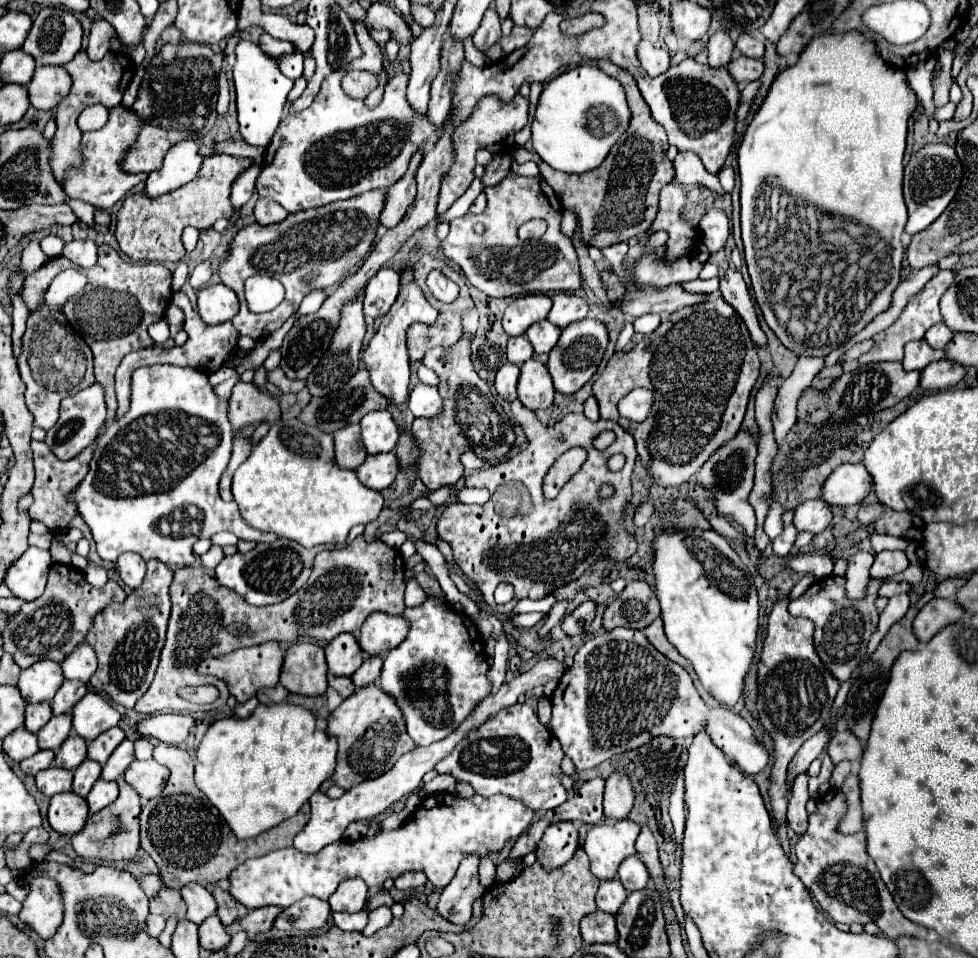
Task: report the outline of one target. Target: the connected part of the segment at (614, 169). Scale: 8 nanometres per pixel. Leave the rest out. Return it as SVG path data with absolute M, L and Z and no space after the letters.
M599 61L599 67L607 75L617 77L623 83L625 93L627 93L627 103L633 113L631 127L613 145L613 149L607 155L607 159L603 161L603 165L589 173L581 173L581 175L561 173L561 171L551 169L537 153L531 153L523 147L515 147L511 153L511 159L515 163L535 161L539 165L541 177L553 187L553 191L557 193L561 203L579 217L579 225L581 225L585 243L603 249L603 247L627 241L631 237L639 237L651 227L651 223L659 211L659 191L663 185L673 181L675 169L673 169L673 163L667 159L669 143L667 143L665 129L661 129L661 125L657 125L653 121L651 111L649 111L647 103L643 101L633 75L629 71L613 65L611 61Z

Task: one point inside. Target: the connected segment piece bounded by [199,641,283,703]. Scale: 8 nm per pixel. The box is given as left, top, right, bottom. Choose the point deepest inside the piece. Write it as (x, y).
(245, 671)

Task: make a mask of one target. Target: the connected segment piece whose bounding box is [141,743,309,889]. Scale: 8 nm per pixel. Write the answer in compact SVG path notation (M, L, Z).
M157 743L153 749L153 759L169 767L171 777L163 793L151 799L141 809L141 847L153 857L169 887L181 889L187 883L209 885L227 879L229 873L243 861L251 857L263 857L275 849L291 847L293 837L309 821L309 803L305 803L305 807L301 807L301 811L293 819L287 819L285 823L265 831L263 835L239 841L229 825L217 817L219 811L197 789L193 781L193 759L185 749Z

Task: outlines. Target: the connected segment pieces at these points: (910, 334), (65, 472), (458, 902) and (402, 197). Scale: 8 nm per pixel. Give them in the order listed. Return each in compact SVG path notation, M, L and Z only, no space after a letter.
M941 271L937 277L933 277L929 283L925 283L925 287L923 287L917 295L913 295L913 297L907 301L907 305L905 305L903 313L899 315L899 319L897 319L891 327L887 327L885 331L881 331L881 333L877 333L877 335L873 337L873 341L875 341L873 349L867 351L865 355L861 355L861 357L859 357L859 363L901 361L901 359L903 359L903 345L905 345L907 341L923 339L923 335L927 333L927 329L929 329L931 325L935 325L935 323L941 321L939 299L941 299L941 295L947 291L947 287L953 283L953 277L955 277L953 271Z
M32 439L30 443L30 447L33 453L33 462L35 473L37 473L37 477L35 477L35 481L33 487L31 489L31 494L35 497L35 503L29 507L29 515L31 515L31 519L33 521L41 521L50 532L57 534L62 533L63 531L68 529L69 521L77 515L75 513L75 505L73 503L69 503L67 501L67 497L69 497L69 493L83 481L83 477L87 475L87 467L89 467L89 461L91 461L91 457L93 457L93 451L95 451L95 445L97 445L97 441L93 443L93 445L89 445L81 455L77 455L77 459L69 459L69 461L61 461L61 459L57 459L55 455L53 455L53 451L47 447L47 443L45 441L37 441Z
M469 855L461 861L451 883L441 891L437 913L451 923L465 925L471 919L471 907L475 899L483 895L483 887L479 883L479 859Z
M421 145L417 155L413 155L413 159L409 161L409 169L407 173L397 181L393 183L389 189L387 189L387 197L385 197L385 207L381 211L381 223L391 229L395 227L401 217L407 213L407 207L413 203L415 199L415 171L417 167L421 165L421 159L423 159L423 153L425 153L425 147Z

